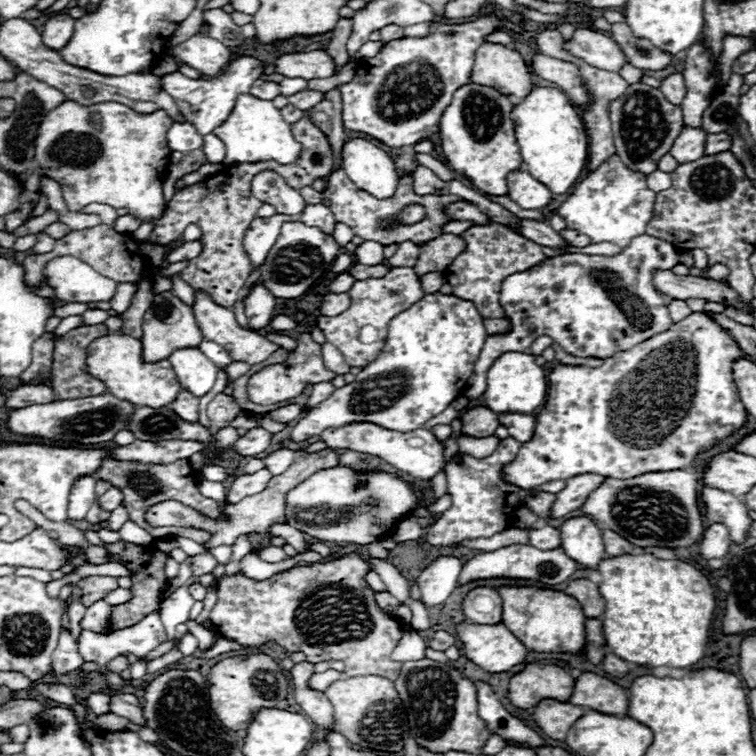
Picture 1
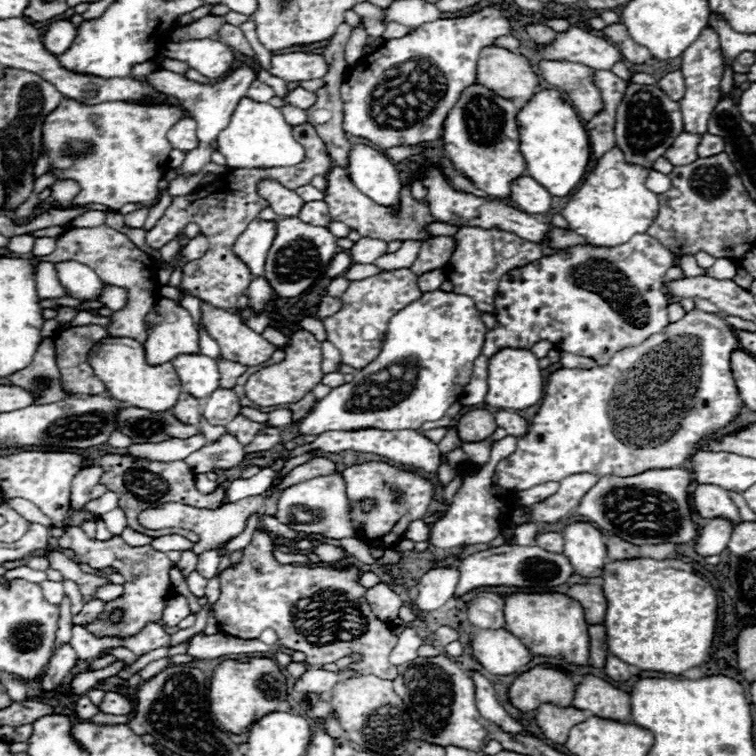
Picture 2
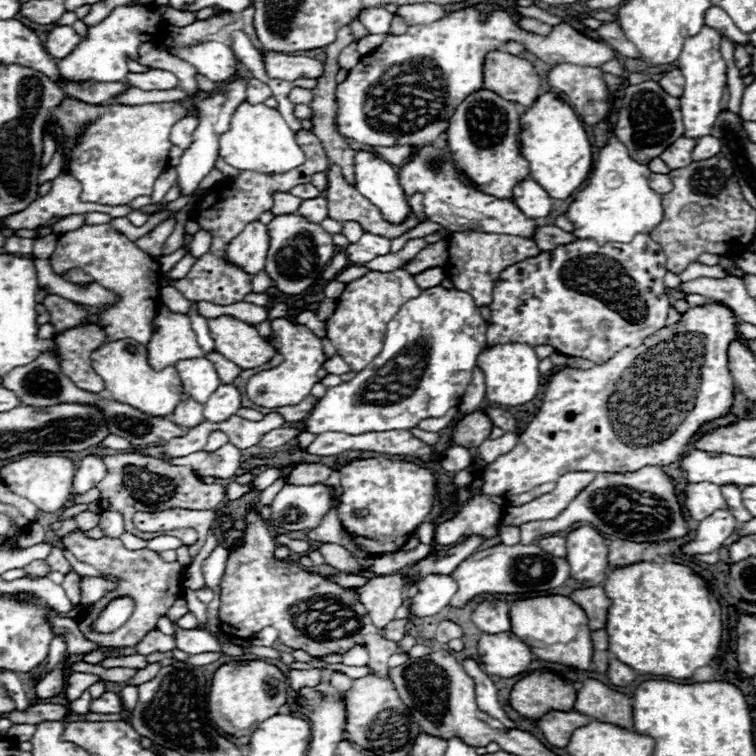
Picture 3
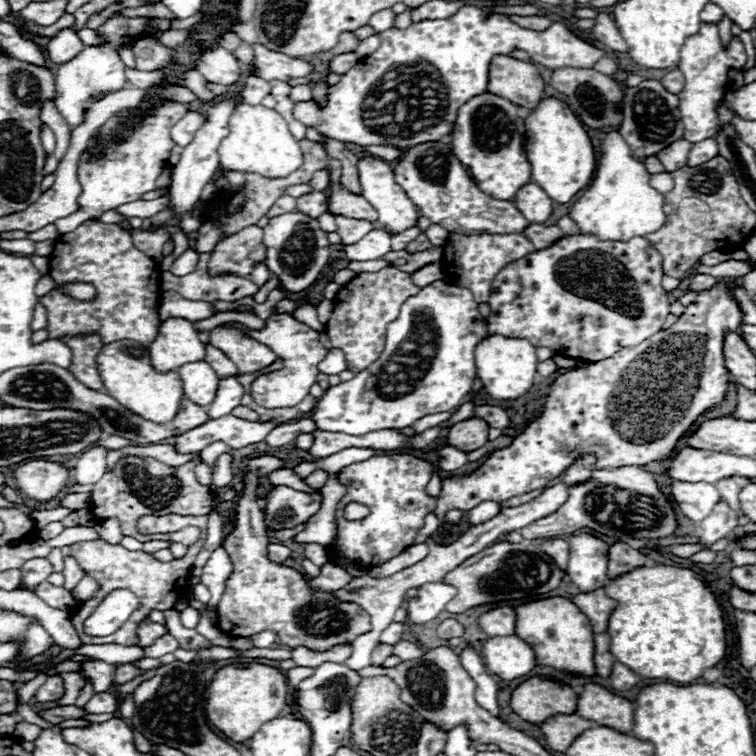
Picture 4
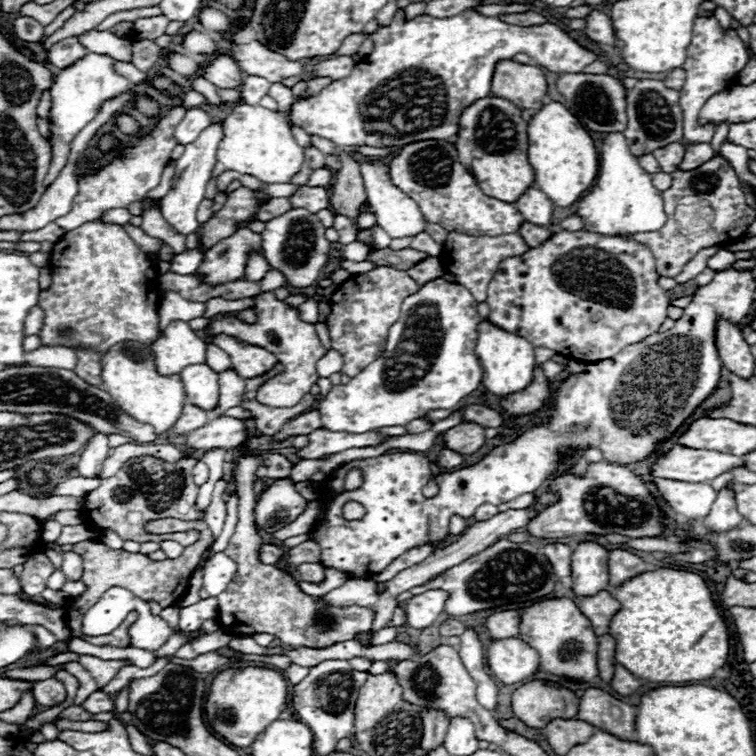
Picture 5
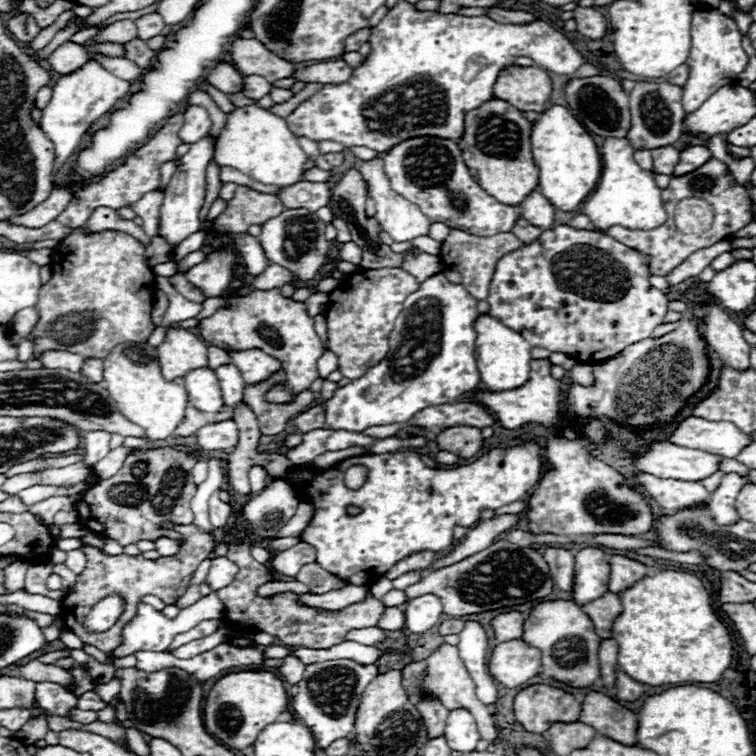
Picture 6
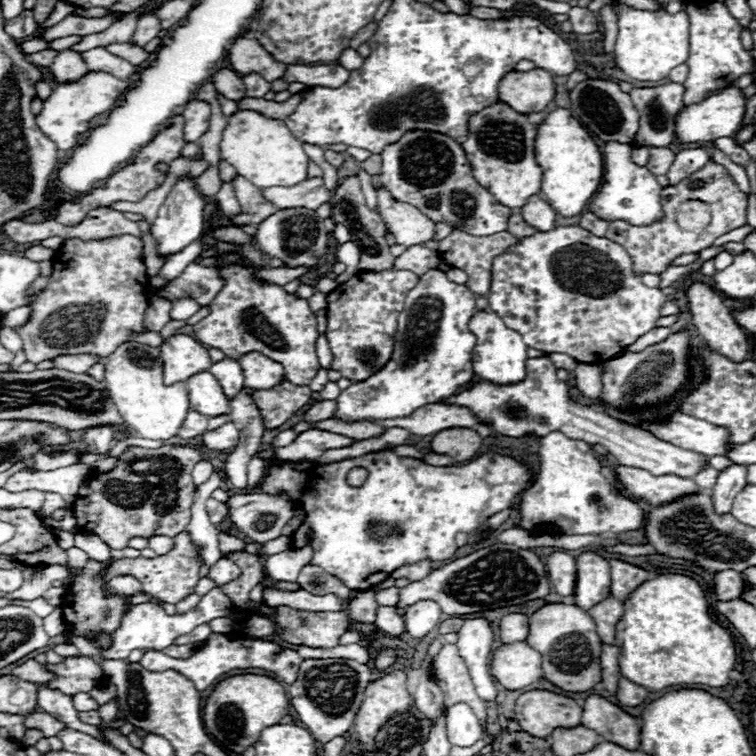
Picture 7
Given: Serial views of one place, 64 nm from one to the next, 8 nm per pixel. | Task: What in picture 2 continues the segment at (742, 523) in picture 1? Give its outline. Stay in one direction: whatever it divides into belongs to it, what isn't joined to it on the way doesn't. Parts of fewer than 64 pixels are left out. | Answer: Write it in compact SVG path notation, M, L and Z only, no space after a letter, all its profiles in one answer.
M712 484L696 486L696 490L692 494L692 506L698 512L698 516L702 516L702 518L726 518L732 522L732 528L742 524L738 506L732 502L728 492L722 488L716 488Z

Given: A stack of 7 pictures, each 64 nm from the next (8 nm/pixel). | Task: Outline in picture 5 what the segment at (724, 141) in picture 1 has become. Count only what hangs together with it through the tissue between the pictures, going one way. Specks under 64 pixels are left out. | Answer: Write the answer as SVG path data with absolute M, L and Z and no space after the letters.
M704 142L704 144L692 144L688 146L688 152L680 164L680 170L692 170L704 162L708 162L710 158L714 158L714 148L710 142Z

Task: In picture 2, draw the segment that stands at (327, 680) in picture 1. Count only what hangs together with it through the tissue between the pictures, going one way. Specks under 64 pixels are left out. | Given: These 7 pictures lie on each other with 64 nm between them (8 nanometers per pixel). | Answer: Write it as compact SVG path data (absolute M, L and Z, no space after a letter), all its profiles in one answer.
M308 670L296 684L294 690L296 692L314 692L314 694L324 694L328 692L336 682L340 680L340 676L336 672L328 672L328 670Z

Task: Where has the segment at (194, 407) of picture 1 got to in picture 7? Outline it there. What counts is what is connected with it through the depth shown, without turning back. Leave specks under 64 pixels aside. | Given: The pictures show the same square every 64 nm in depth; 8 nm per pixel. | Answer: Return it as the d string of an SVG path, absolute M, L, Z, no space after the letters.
M190 410L188 418L184 420L184 424L180 426L180 432L176 436L180 436L180 438L196 438L196 436L200 436L206 430L208 420L210 420L208 416Z

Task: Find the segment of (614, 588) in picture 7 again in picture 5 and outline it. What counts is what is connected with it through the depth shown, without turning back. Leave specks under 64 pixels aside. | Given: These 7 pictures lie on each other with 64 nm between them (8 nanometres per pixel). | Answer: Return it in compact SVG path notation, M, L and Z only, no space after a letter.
M616 548L610 550L608 554L608 576L610 576L610 586L622 584L624 580L650 570L652 566L648 562L644 562L640 556L632 554L630 550L624 548Z

